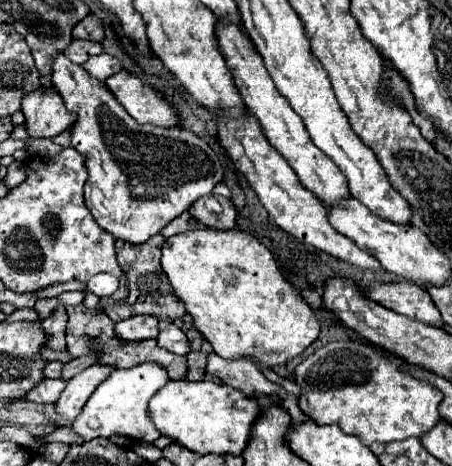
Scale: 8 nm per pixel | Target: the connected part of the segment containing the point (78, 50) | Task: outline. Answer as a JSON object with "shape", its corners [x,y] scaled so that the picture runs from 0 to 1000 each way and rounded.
{"shape":[[[159,86],[155,99],[142,107],[142,116],[164,133],[164,137],[186,137],[199,120],[221,116],[226,94],[204,90],[204,86]]]}

